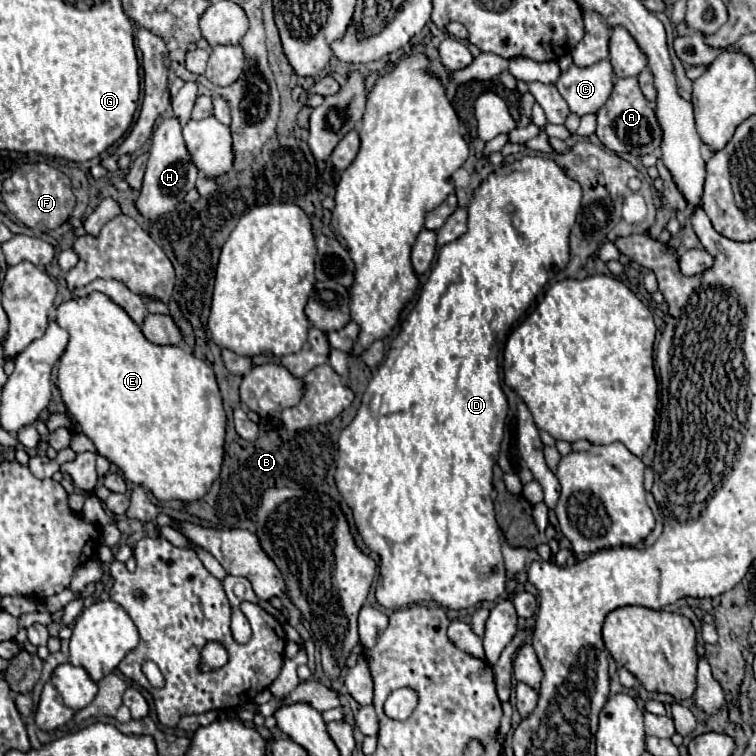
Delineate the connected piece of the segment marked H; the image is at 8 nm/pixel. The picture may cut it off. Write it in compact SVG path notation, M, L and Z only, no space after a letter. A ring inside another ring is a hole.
M175 116L173 118L165 118L157 126L149 152L151 154L149 154L149 160L147 160L145 178L143 178L139 196L135 200L135 208L149 222L157 222L161 216L173 212L183 202L183 196L189 190L195 188L195 180L197 180L199 172L195 170L195 164L191 162L191 158L187 154L187 148L183 146L181 126L179 126L179 120Z

